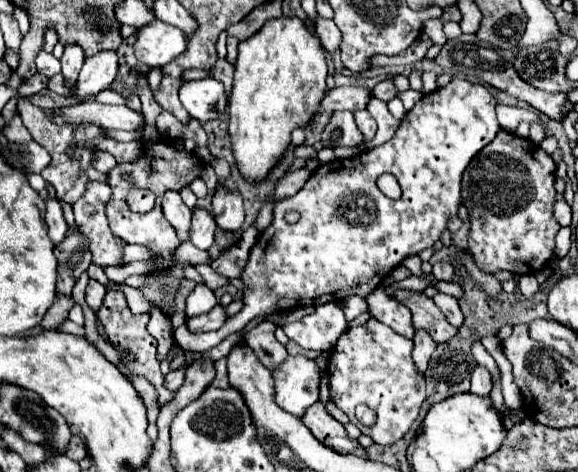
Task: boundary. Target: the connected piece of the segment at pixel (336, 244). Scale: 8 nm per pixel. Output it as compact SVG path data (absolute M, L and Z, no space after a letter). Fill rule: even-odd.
M454 77L446 87L440 87L440 89L436 89L436 91L424 95L424 97L412 107L412 111L406 113L406 117L404 117L402 123L400 123L400 129L396 131L396 135L394 135L388 143L384 143L384 145L380 145L380 147L376 147L376 149L370 149L370 151L366 151L366 153L362 153L362 155L358 155L358 157L352 157L352 159L336 159L336 161L332 161L332 163L320 165L320 169L316 169L316 171L312 173L312 177L306 181L306 185L304 185L294 197L288 197L288 199L276 203L272 225L258 237L258 243L252 247L248 265L246 265L244 275L242 275L242 281L246 283L246 291L244 291L244 309L242 309L238 315L230 317L216 333L188 333L186 325L178 327L176 333L174 333L174 337L176 337L176 341L180 343L180 347L182 347L184 351L200 351L200 353L204 353L206 349L218 345L218 343L220 343L224 337L228 337L230 333L240 331L240 329L242 329L246 323L250 323L256 315L268 315L268 313L272 313L272 311L282 311L282 309L296 309L296 307L300 307L300 305L322 305L322 303L328 303L328 301L342 301L342 299L348 299L348 297L352 297L352 295L366 297L368 293L372 293L372 291L382 283L382 279L384 279L386 275L390 275L392 269L396 269L406 257L416 255L416 253L420 253L420 251L426 249L426 247L432 247L432 245L440 239L440 233L446 229L448 217L452 217L452 215L458 213L458 205L460 205L460 179L462 179L462 173L464 173L464 169L468 167L472 155L476 155L484 145L488 145L488 143L494 139L494 135L498 133L498 121L496 121L496 111L494 111L494 107L496 107L496 99L490 95L490 91L488 91L484 85L474 85L474 83L466 81L466 79ZM380 173L394 173L396 179L400 181L402 197L400 197L398 201L388 199L388 197L386 197L384 193L380 193L380 189L376 187L376 179L380 177ZM288 211L298 211L298 213L300 213L298 223L290 225L290 223L284 219Z

